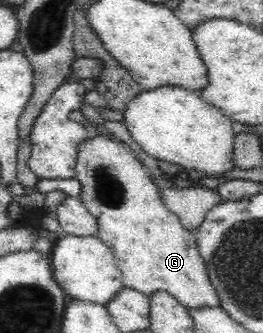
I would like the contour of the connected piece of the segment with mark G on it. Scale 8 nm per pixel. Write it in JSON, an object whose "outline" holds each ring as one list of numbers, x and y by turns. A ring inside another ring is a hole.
{"outline":[[97,132,77,143,75,169,75,179,80,183,78,198,94,216,97,236,110,246,124,286,136,289,148,297,154,290,165,291,186,308,219,305,219,297,208,279,205,264,198,253,194,232,184,228,180,218,166,207,160,188,148,177,144,164,131,146,115,134]]}

